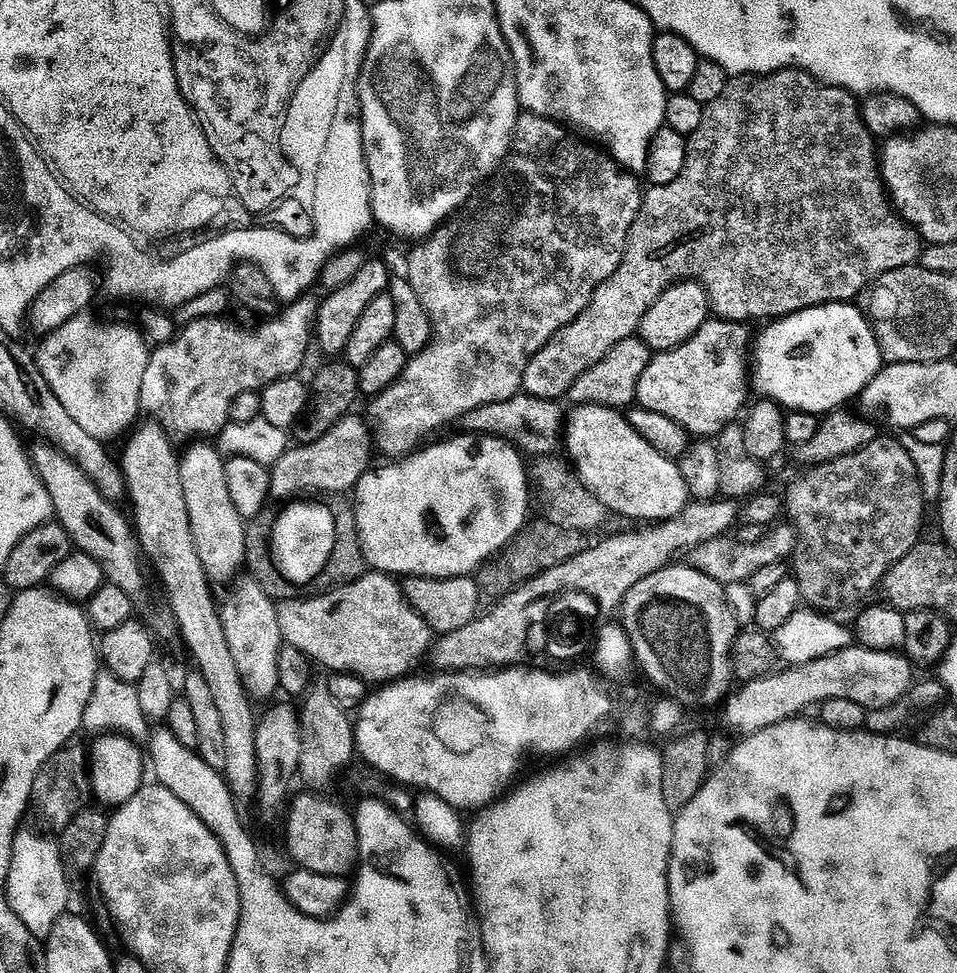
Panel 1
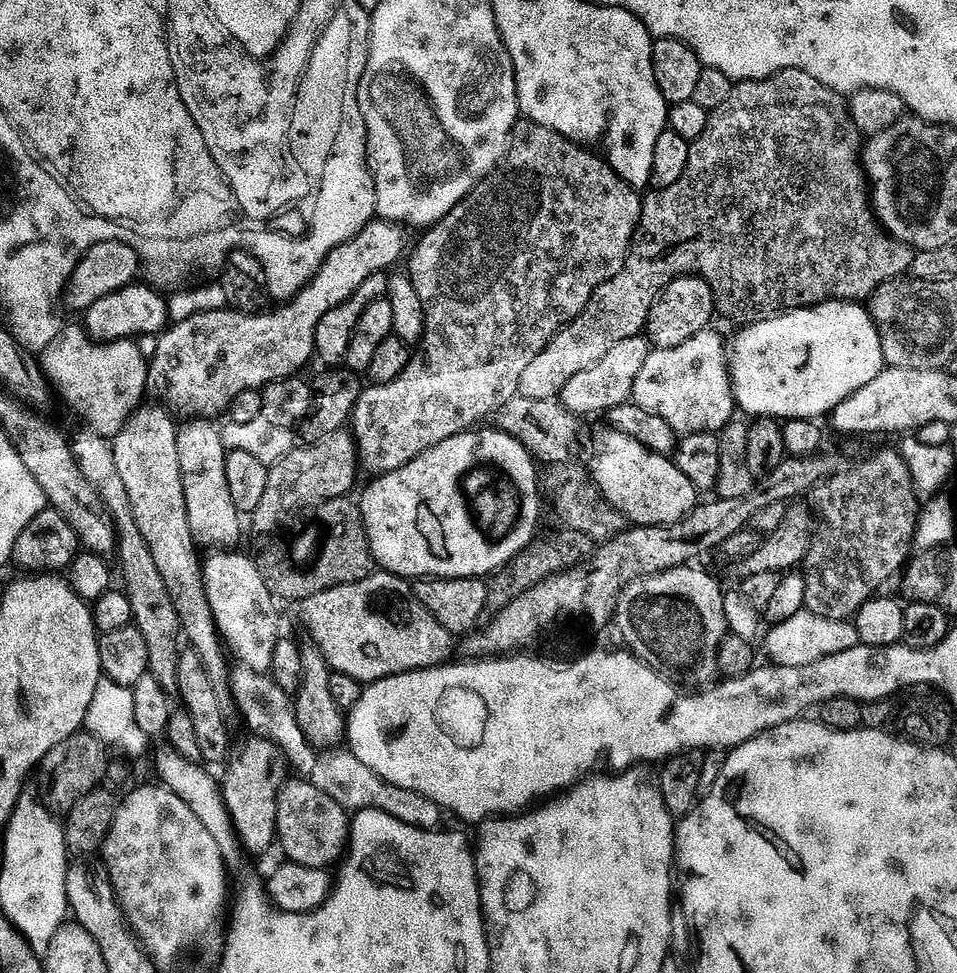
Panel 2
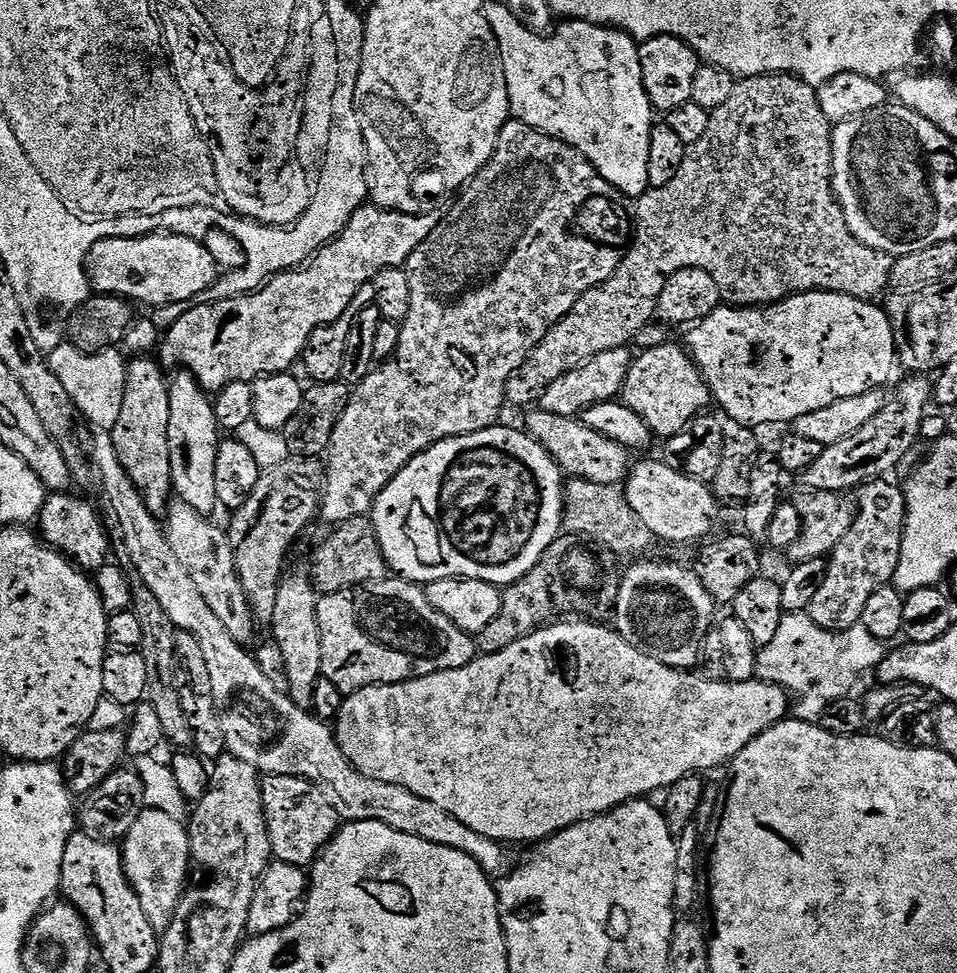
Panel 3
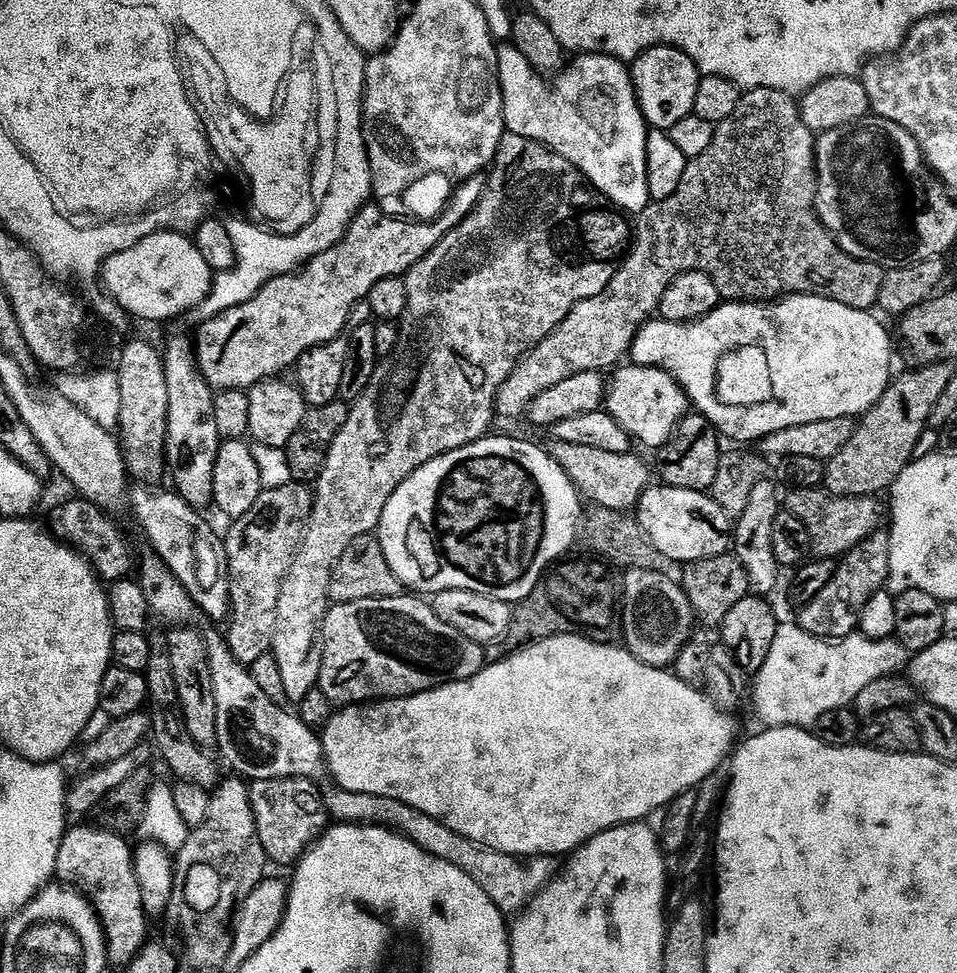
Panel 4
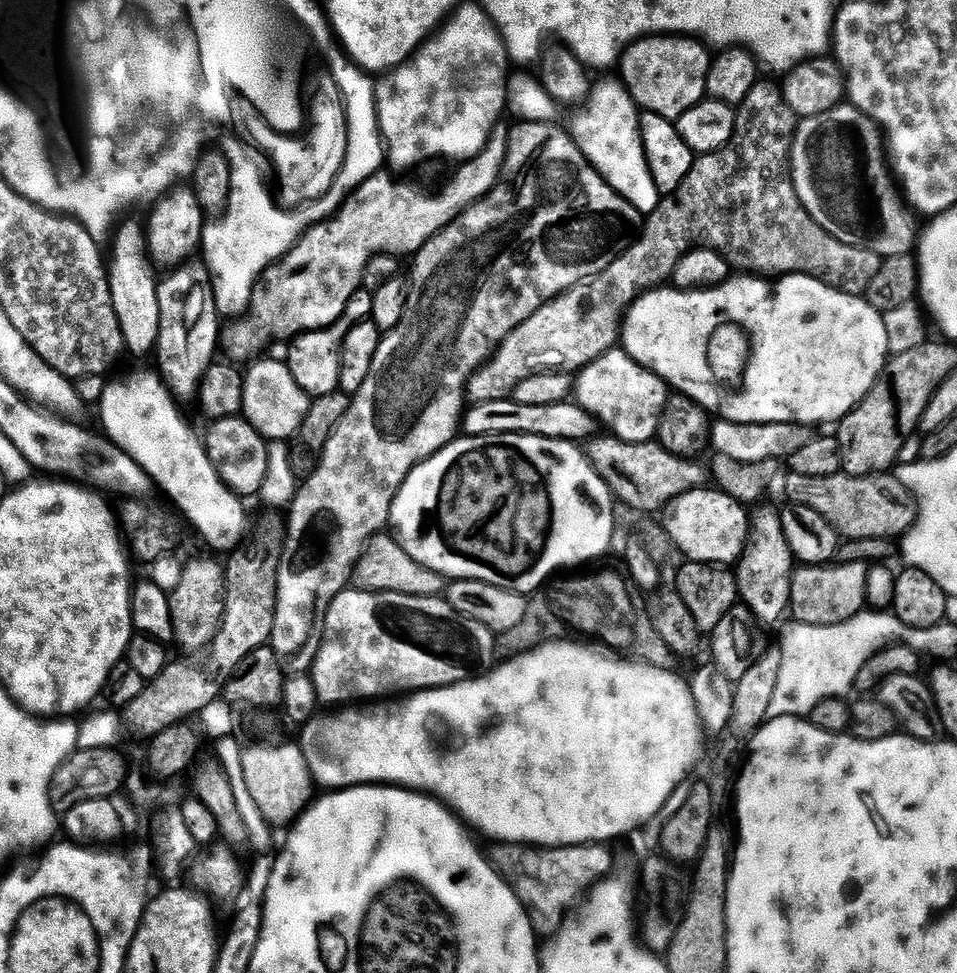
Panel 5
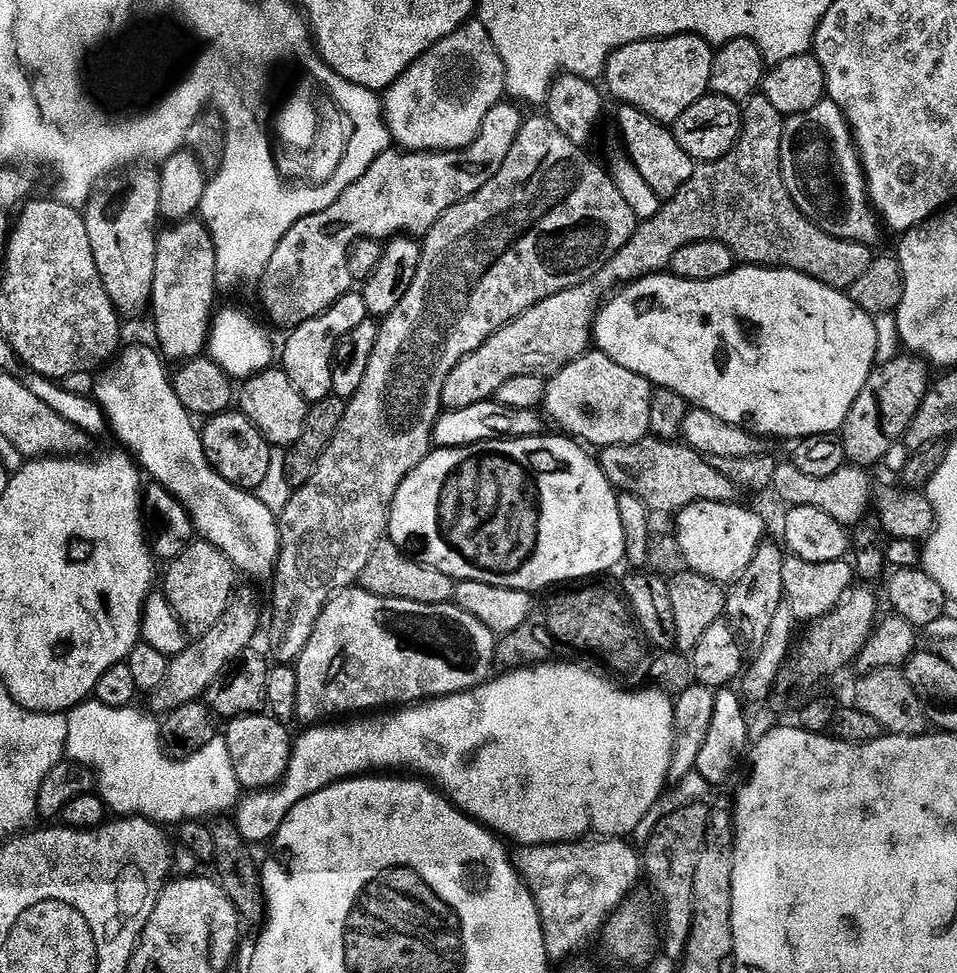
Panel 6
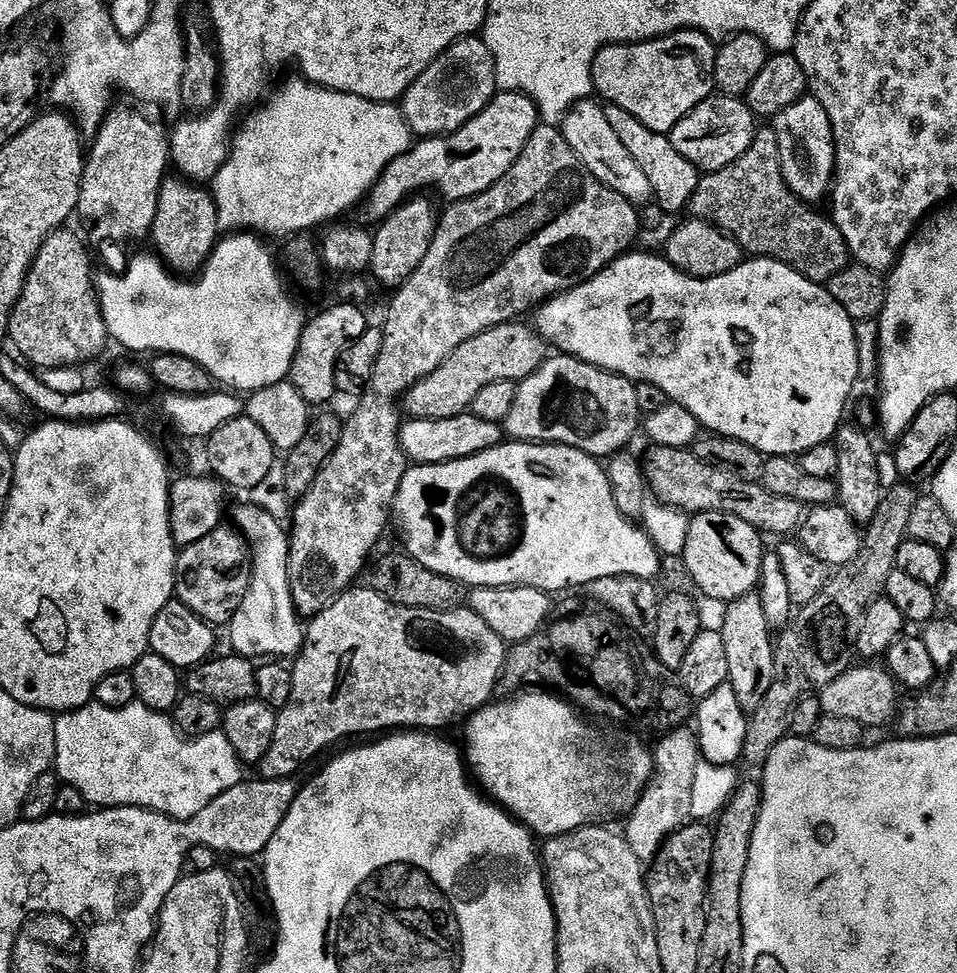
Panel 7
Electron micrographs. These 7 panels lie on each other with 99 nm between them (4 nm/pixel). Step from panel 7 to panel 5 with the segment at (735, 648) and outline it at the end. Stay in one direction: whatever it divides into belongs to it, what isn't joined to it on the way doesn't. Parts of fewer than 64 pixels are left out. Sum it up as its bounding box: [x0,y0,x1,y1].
[734,507,794,625]

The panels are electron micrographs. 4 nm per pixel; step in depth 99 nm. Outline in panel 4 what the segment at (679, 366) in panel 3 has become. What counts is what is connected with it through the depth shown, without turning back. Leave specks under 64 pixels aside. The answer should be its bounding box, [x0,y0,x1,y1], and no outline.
[606,362,686,446]

